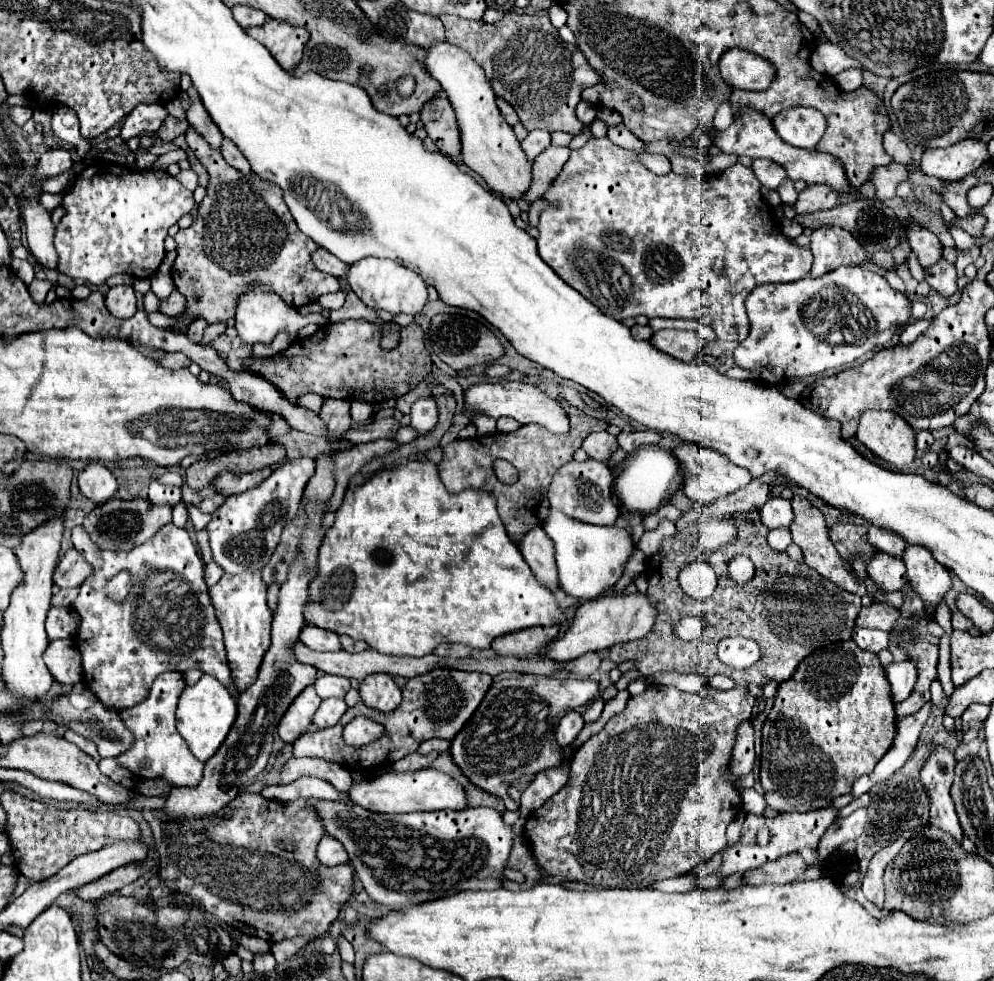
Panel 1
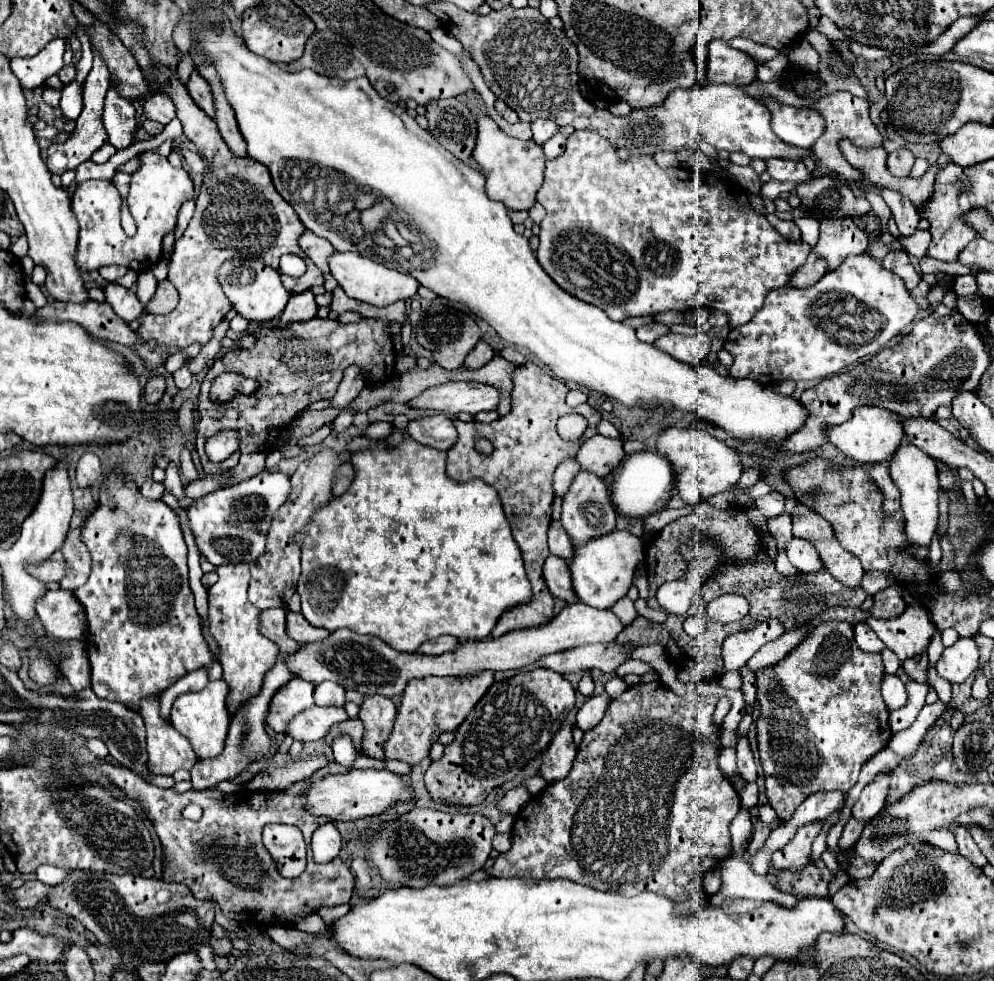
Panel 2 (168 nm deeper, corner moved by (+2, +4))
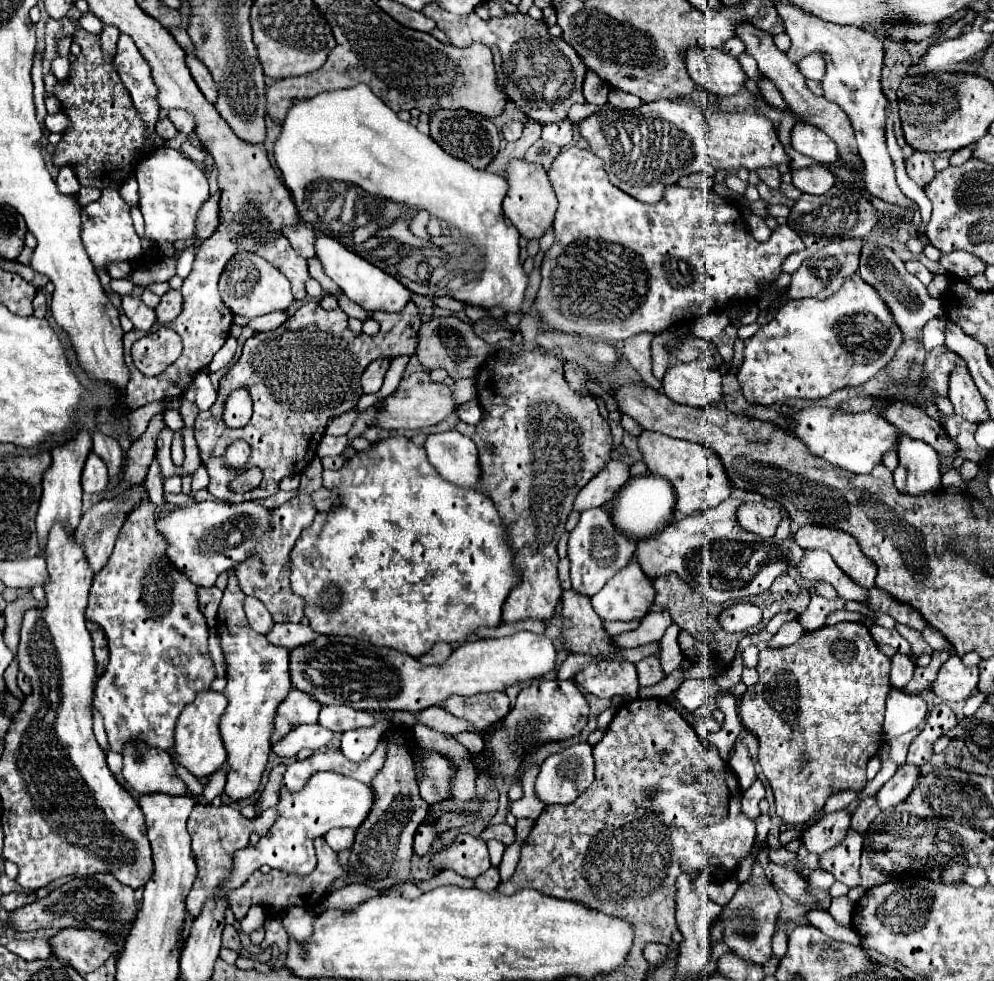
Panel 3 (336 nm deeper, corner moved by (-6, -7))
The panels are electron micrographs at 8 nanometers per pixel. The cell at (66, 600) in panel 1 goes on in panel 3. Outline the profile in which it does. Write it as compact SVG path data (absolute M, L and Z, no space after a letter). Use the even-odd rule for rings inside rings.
M131 496L125 500L101 500L83 514L79 526L75 528L75 542L83 548L85 558L95 574L99 574L99 570L103 570L107 564L119 528L131 510L131 502Z

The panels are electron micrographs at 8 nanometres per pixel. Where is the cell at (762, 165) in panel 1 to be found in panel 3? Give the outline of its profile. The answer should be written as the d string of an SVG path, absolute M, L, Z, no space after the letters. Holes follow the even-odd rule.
M811 166L811 168L799 168L799 170L791 170L791 184L807 194L825 194L833 184L835 178L831 174L831 170L823 168L823 166Z

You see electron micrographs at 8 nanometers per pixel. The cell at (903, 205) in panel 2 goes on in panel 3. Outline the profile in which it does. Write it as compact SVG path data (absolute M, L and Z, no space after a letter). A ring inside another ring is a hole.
M777 4L777 12L783 18L785 30L791 38L791 48L787 52L787 58L791 58L791 62L799 62L811 52L821 52L827 58L829 96L825 98L829 102L839 104L851 118L859 156L863 158L863 164L865 164L863 168L865 190L887 204L895 204L909 212L915 212L917 204L909 200L895 182L893 164L891 164L891 158L887 154L887 144L885 144L887 98L883 96L881 84L879 84L881 66L883 66L883 40L879 40L875 34L861 30L857 26L837 26L833 22L825 22L795 6Z

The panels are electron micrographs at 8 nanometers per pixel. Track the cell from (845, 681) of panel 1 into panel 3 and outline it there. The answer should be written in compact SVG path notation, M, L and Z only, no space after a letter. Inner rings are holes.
M839 622L835 626L823 626L815 632L807 632L803 634L795 644L787 646L787 648L779 648L779 650L761 650L759 652L759 664L757 664L757 672L759 672L759 682L755 686L749 686L747 692L741 696L739 702L739 716L743 726L753 732L759 740L759 764L761 770L765 774L765 778L771 784L773 796L775 796L775 810L777 816L785 822L785 824L803 824L807 822L817 810L821 810L827 802L829 796L845 792L845 790L863 790L867 784L867 776L865 776L865 768L869 758L873 758L883 746L885 746L885 738L883 738L883 714L885 714L885 698L891 690L889 684L889 658L877 650L877 644L873 642L869 628L865 624L859 622Z

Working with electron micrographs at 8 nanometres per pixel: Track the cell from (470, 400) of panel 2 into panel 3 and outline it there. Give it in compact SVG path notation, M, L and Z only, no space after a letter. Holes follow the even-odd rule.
M415 372L411 376L405 376L399 384L399 388L385 398L385 410L381 410L375 418L375 426L387 428L387 430L399 430L399 428L425 428L443 422L447 416L457 414L461 404L453 398L453 392L447 384L437 384L429 378L427 372Z

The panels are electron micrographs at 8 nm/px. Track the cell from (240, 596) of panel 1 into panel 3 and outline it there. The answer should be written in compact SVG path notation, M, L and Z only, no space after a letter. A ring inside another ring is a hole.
M229 572L229 584L225 588L219 612L217 612L217 632L221 636L221 648L227 658L227 688L223 694L229 700L225 714L221 716L221 738L227 750L227 784L225 792L233 800L251 796L261 780L261 774L271 752L271 734L277 706L291 690L289 678L289 650L271 646L265 636L257 634L243 612L245 602L243 590L239 590L239 580L235 572Z

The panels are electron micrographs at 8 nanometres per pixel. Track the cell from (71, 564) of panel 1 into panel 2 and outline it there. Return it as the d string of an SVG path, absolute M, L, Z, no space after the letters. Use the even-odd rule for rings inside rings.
M55 551L49 559L45 559L41 563L31 563L25 569L29 575L33 575L39 581L45 581L45 583L59 581L63 577L63 571L65 571L65 561L63 561L61 551Z

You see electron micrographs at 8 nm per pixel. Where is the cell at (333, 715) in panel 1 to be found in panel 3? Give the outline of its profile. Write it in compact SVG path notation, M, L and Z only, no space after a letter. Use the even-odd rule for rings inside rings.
M311 724L311 726L299 726L295 730L291 730L291 734L287 734L281 742L273 744L273 752L283 756L283 758L293 758L297 756L299 750L309 748L309 750L321 750L325 748L331 740L335 738L335 732L319 726L319 724Z

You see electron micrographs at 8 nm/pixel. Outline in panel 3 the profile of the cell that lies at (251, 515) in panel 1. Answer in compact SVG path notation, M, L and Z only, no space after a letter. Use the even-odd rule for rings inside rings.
M217 500L197 502L193 506L179 506L157 520L157 530L167 538L167 556L185 570L189 580L197 586L213 586L221 572L231 570L255 554L257 540L271 530L271 508L247 500L239 504L225 504Z

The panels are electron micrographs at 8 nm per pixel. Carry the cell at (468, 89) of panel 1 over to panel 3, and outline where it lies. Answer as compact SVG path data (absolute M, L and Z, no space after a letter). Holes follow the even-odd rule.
M511 158L507 162L507 182L509 190L503 200L503 212L505 216L515 224L515 228L525 238L541 238L541 234L551 226L555 210L557 210L557 198L555 190L549 182L547 170L543 166L537 166L535 162L527 162L523 158Z

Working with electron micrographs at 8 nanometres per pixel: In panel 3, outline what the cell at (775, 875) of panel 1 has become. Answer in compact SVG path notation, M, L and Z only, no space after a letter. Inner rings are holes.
M845 810L825 814L815 826L811 826L803 834L801 842L811 854L819 856L819 854L835 848L845 838L845 834L849 830L849 822L851 822L851 816Z

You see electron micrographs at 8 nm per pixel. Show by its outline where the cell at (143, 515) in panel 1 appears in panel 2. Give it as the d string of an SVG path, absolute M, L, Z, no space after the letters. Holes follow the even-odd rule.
M149 477L149 479L143 483L143 487L141 487L141 495L147 497L147 499L161 499L163 491L165 491L165 487L163 487L161 483L153 481L151 477Z

